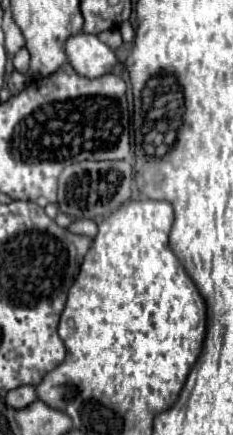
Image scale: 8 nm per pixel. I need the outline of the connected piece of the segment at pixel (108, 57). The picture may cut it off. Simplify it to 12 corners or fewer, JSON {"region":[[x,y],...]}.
{"region":[[97,35],[65,43],[67,61],[87,79],[111,73],[115,51]]}

